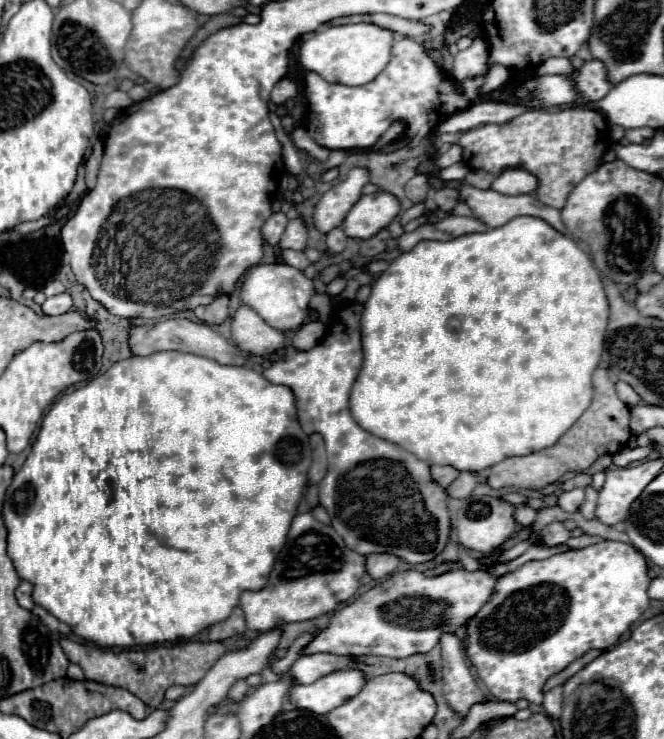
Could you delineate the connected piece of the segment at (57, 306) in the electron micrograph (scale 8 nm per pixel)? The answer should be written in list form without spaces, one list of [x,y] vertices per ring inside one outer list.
[[[63,292],[63,294],[57,294],[57,296],[47,298],[41,304],[41,308],[43,308],[43,314],[49,314],[49,316],[65,314],[65,312],[69,312],[73,308],[73,298],[67,292]]]

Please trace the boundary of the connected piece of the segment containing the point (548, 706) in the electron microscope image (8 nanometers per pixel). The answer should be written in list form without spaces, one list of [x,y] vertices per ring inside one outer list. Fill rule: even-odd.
[[[557,686],[545,694],[543,708],[549,718],[555,718],[555,720],[561,718],[561,708],[563,708],[563,688],[561,686]]]

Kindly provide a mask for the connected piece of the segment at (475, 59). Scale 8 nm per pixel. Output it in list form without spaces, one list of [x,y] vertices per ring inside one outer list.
[[[473,38],[473,44],[455,56],[453,76],[459,80],[483,72],[487,72],[487,48],[481,38]]]

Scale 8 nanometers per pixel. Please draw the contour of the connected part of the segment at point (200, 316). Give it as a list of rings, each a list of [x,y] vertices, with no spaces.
[[[223,296],[223,298],[215,298],[211,306],[197,306],[193,312],[197,320],[205,324],[223,324],[227,320],[227,304],[229,304],[229,296]]]

